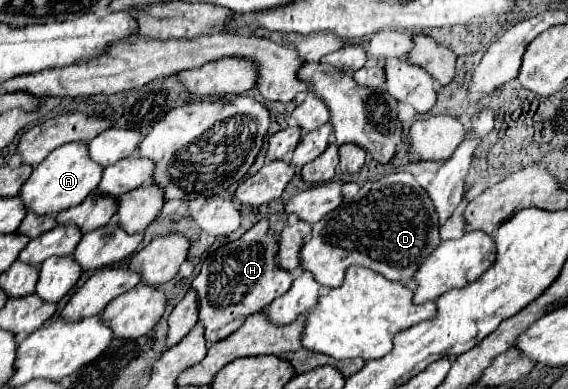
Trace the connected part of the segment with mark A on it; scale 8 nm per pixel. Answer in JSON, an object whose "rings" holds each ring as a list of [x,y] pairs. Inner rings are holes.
{"rings":[[[86,142],[64,144],[64,146],[56,148],[54,152],[50,152],[50,156],[34,168],[32,176],[22,186],[20,196],[26,204],[26,208],[34,214],[58,214],[60,210],[80,204],[88,194],[92,194],[98,188],[102,170],[104,168],[90,158]]]}

